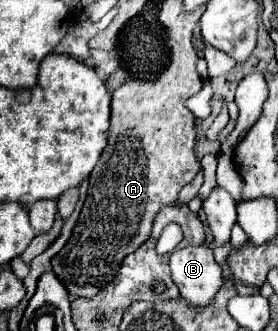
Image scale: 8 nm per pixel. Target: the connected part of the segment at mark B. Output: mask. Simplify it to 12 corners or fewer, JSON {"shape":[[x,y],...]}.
{"shape":[[209,245],[173,251],[169,267],[181,297],[209,305],[223,285]]}

